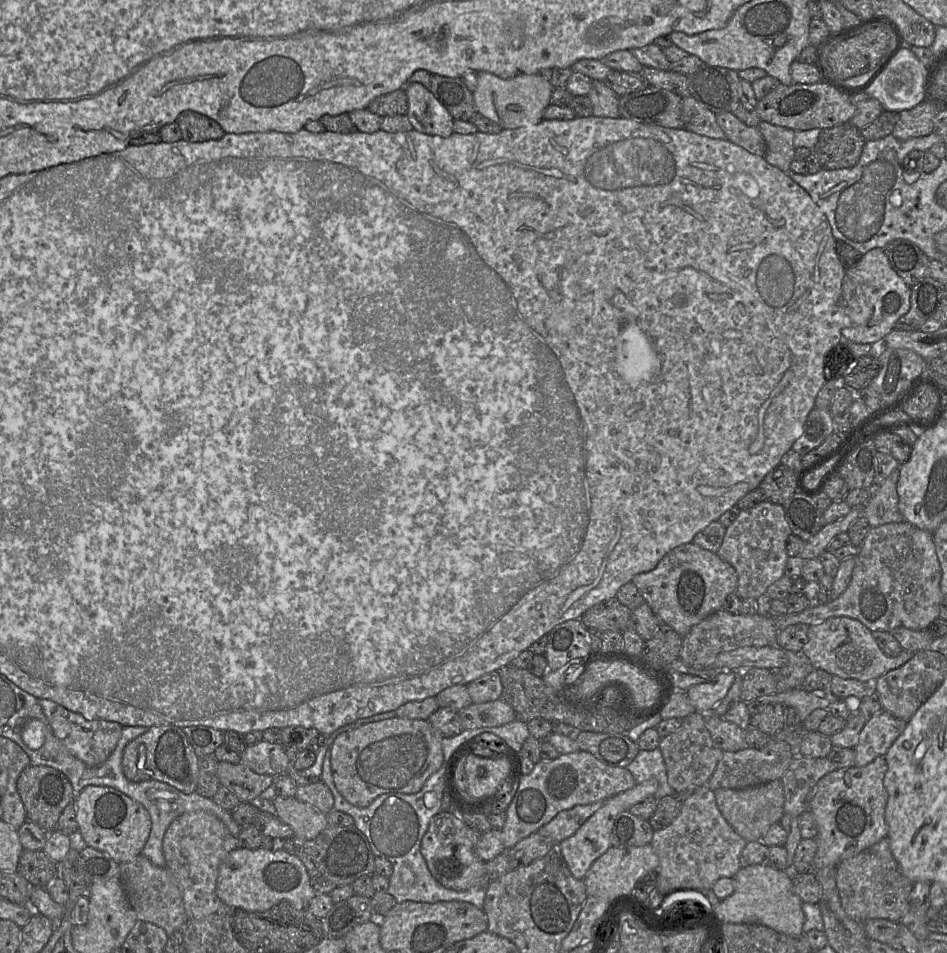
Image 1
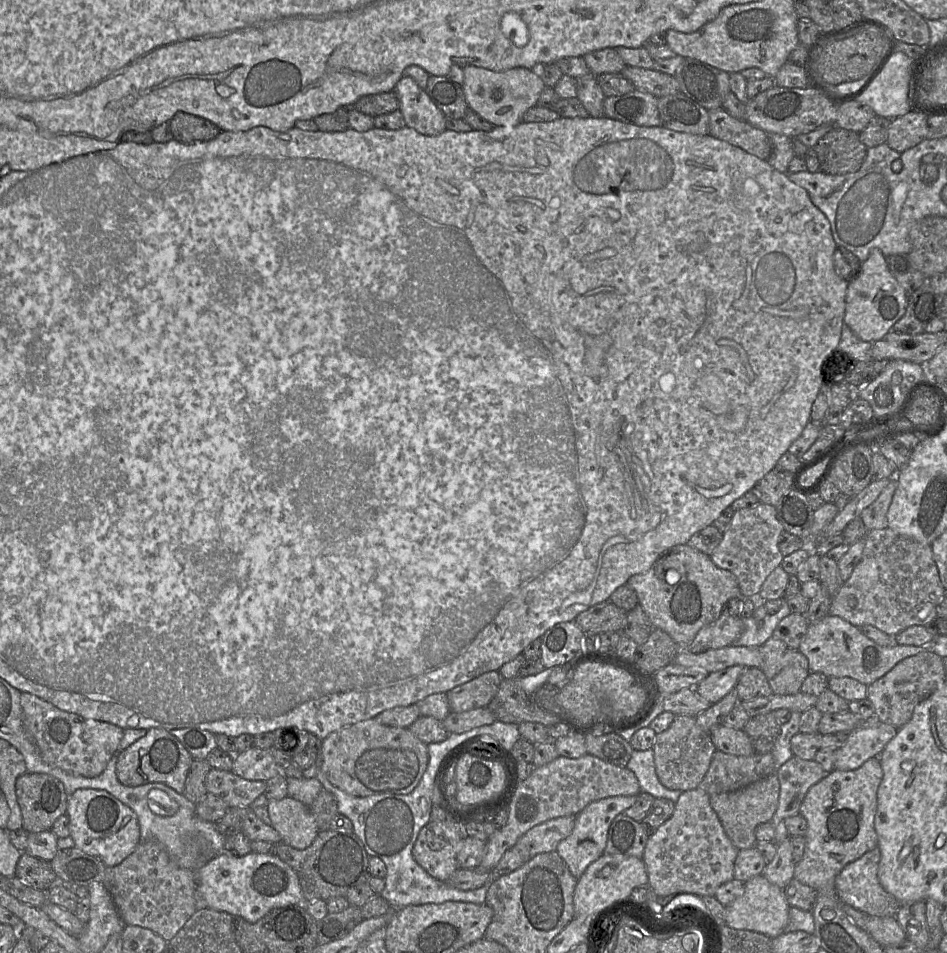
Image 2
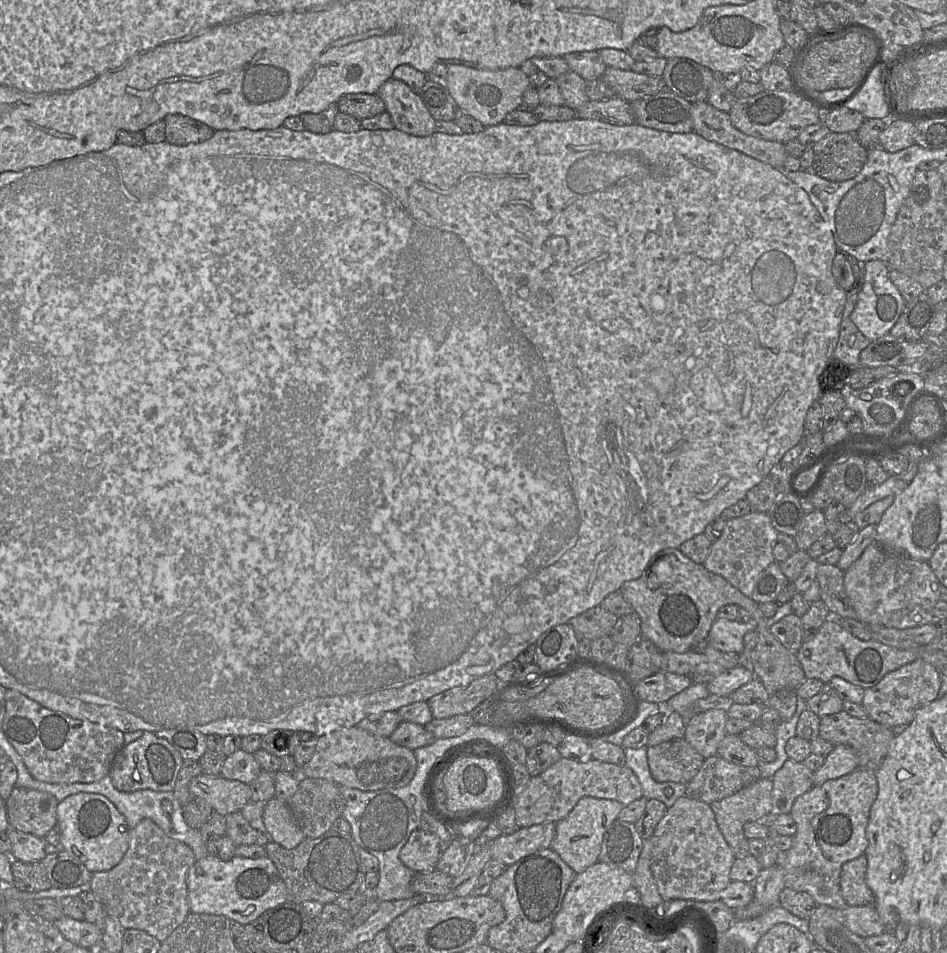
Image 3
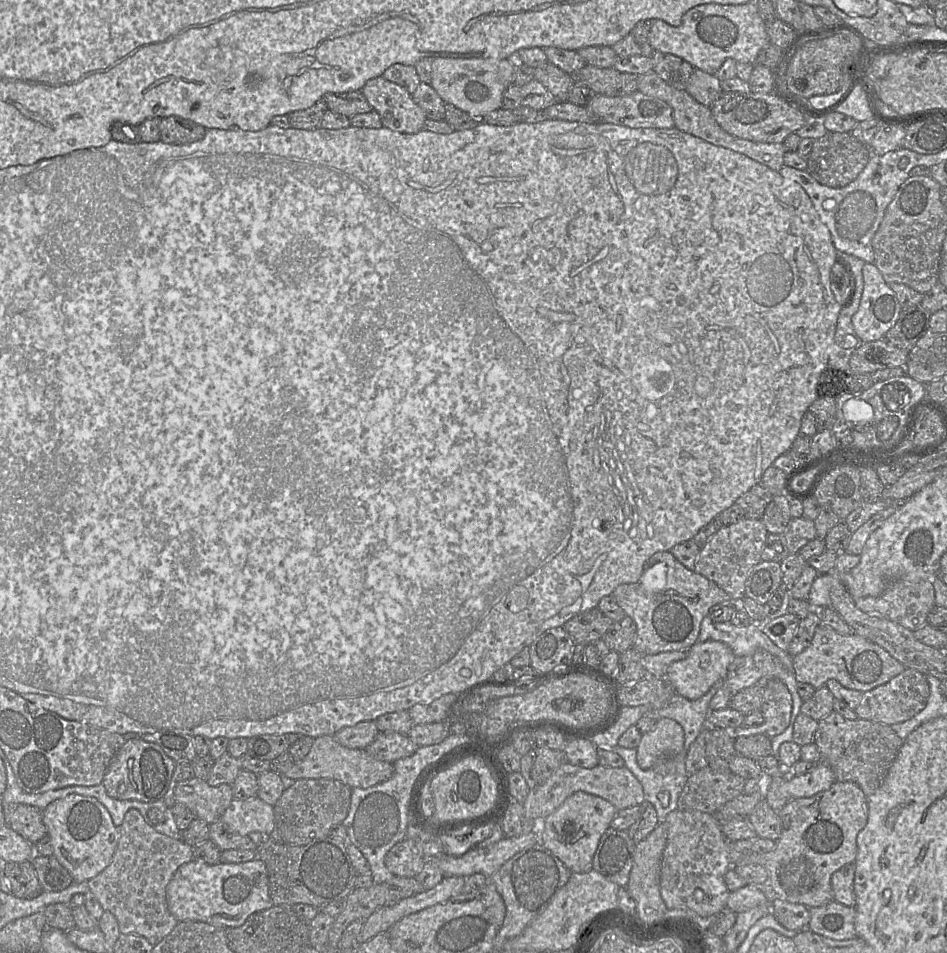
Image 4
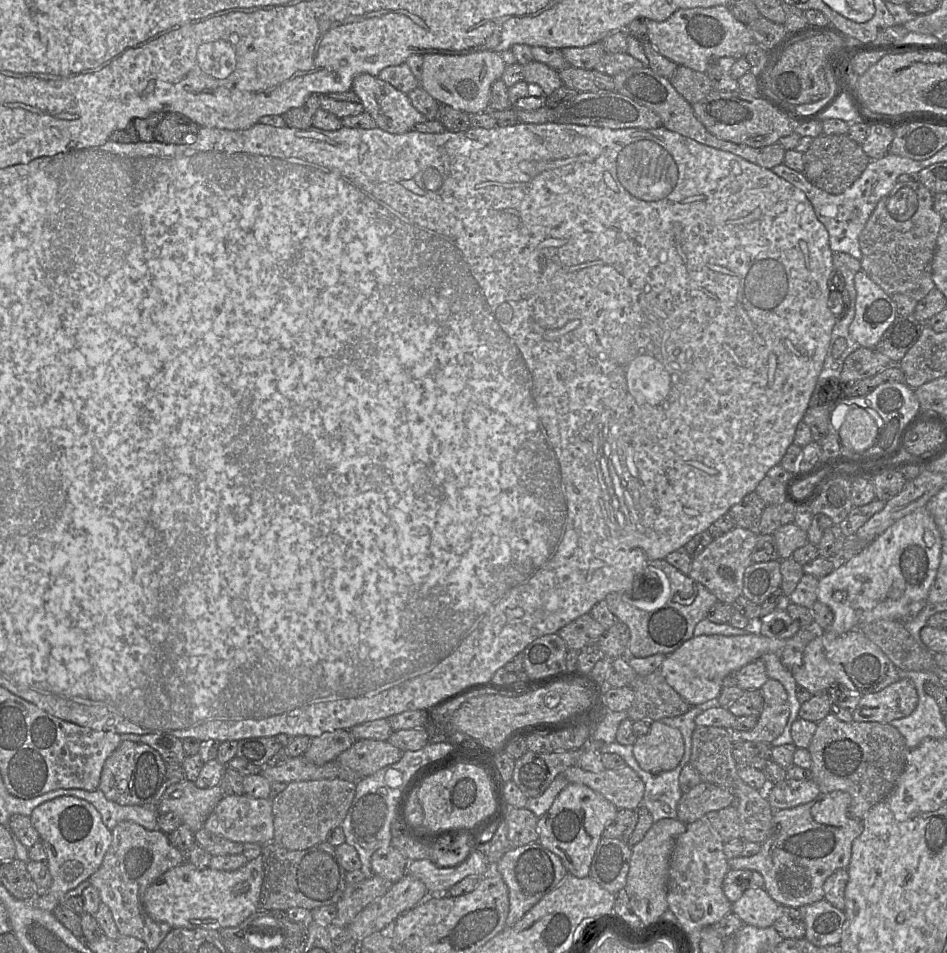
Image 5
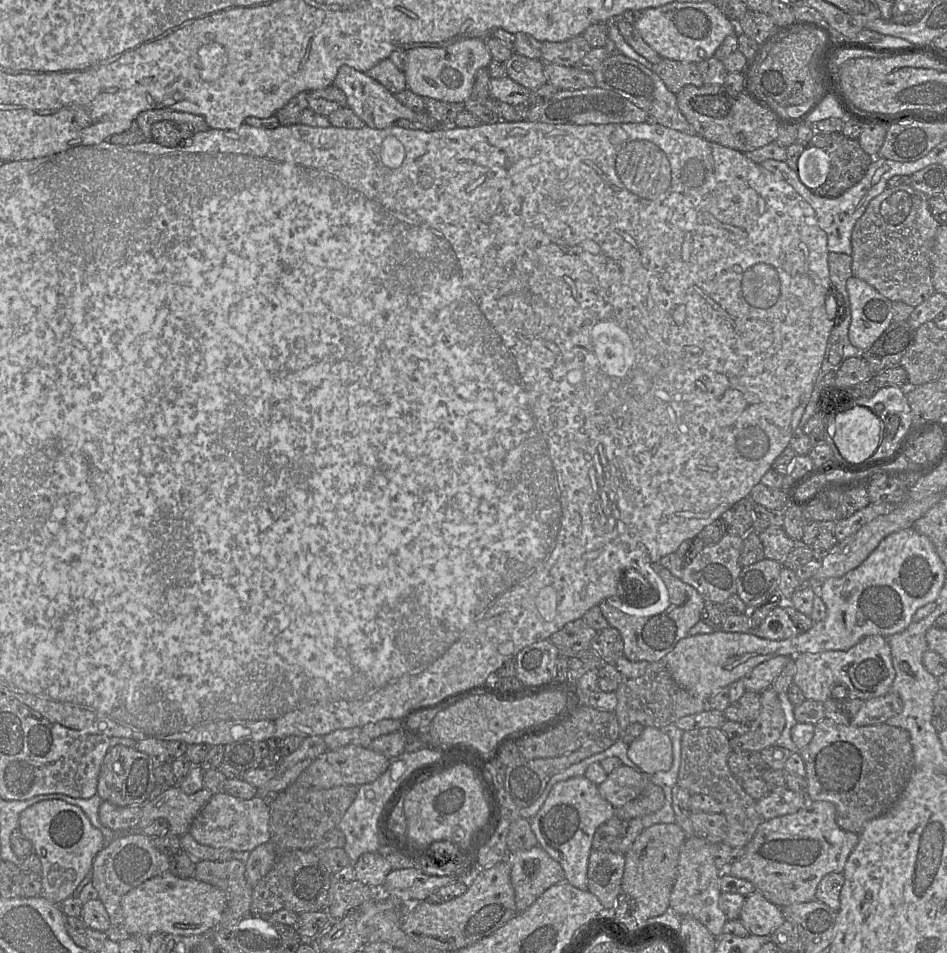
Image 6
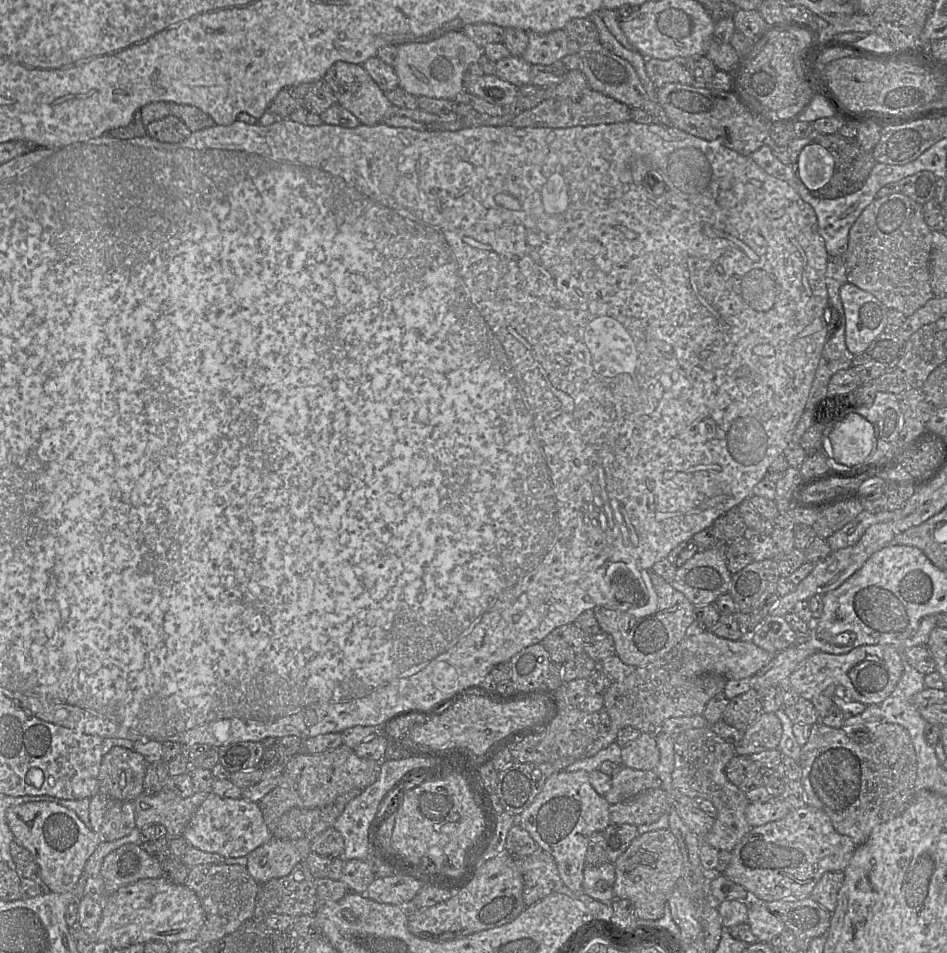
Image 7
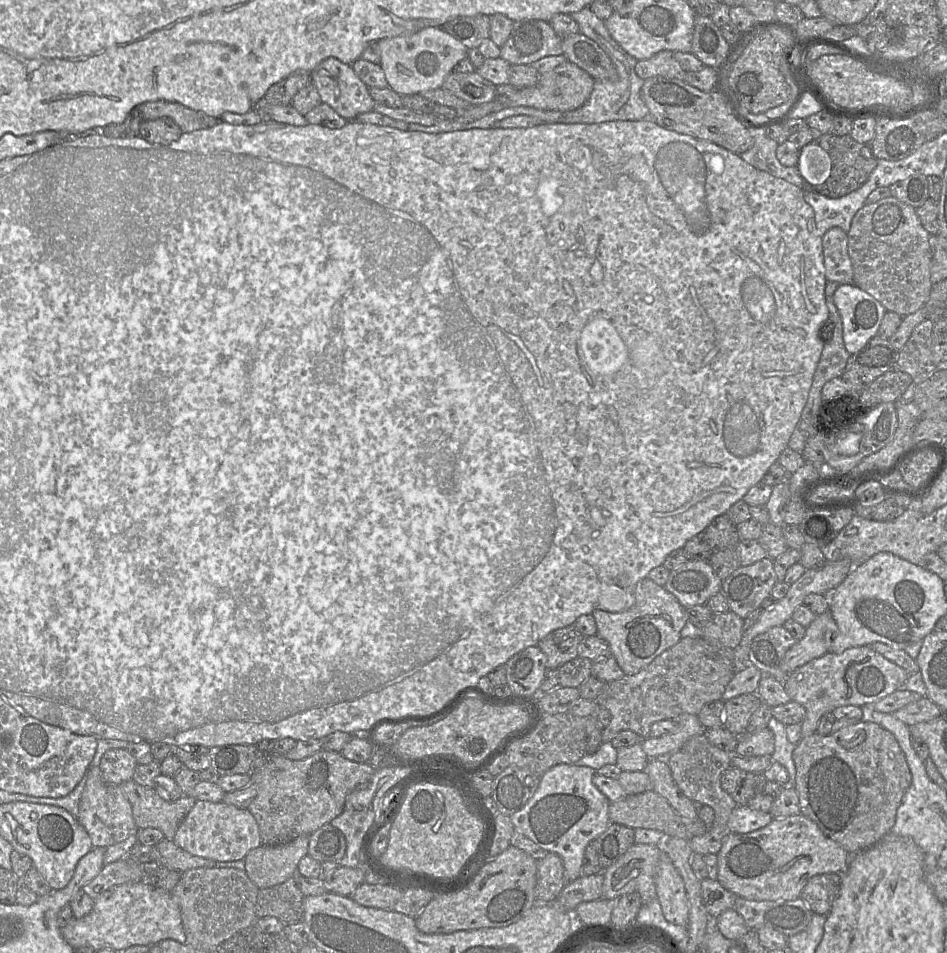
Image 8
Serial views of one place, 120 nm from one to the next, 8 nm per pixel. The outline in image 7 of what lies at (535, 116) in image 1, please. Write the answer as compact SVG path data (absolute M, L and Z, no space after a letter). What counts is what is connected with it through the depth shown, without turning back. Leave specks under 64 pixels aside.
M452 30L428 42L397 45L394 69L399 87L416 98L425 96L453 100L464 90L463 77L467 68L478 62L482 55L483 47L479 47L460 30Z

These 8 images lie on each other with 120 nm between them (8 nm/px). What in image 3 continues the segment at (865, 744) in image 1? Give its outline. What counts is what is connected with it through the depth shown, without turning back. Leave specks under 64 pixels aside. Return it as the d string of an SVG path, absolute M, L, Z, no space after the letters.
M839 744L825 757L823 765L814 772L813 785L845 776L858 768L858 757L853 749Z

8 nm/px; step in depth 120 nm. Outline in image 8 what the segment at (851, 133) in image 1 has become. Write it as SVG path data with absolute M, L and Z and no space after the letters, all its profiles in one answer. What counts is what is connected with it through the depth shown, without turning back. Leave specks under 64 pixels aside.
M832 133L817 135L816 142L825 150L831 159L831 172L828 179L822 184L804 185L804 193L815 193L827 198L840 198L859 189L870 178L877 166L878 159L874 156L870 144L855 141L850 135L839 136Z

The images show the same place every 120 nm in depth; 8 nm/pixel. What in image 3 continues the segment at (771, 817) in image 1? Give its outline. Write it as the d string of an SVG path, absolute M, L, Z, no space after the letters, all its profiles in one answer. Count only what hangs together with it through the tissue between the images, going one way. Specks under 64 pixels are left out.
M762 778L744 787L735 794L711 803L718 827L726 842L731 847L736 859L750 854L749 839L744 835L743 827L748 822L762 821L770 817L772 809L771 793L773 782L771 778Z

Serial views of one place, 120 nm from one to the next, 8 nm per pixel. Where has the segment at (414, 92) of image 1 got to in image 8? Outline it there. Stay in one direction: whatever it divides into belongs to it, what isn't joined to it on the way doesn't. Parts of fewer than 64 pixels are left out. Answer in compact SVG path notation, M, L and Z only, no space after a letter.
M328 57L311 71L311 83L317 88L322 103L331 106L343 118L355 121L362 113L373 111L376 104L369 87L357 76L352 65Z

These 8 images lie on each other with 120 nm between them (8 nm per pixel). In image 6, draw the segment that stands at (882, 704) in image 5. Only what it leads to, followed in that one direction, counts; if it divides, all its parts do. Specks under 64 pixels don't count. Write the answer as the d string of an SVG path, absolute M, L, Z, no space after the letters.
M889 691L883 696L865 701L858 713L850 720L853 726L868 726L885 723L903 710L898 694Z

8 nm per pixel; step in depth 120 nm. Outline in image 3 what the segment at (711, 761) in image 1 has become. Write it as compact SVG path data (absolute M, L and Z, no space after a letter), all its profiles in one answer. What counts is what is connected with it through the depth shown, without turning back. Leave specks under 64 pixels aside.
M684 737L647 747L647 757L655 781L683 784L695 777L705 761Z

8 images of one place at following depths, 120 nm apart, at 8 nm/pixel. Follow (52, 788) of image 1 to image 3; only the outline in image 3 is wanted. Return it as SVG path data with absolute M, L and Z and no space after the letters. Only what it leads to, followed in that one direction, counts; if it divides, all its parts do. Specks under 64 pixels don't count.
M15 786L5 801L10 828L45 837L57 824L58 803L48 792Z

